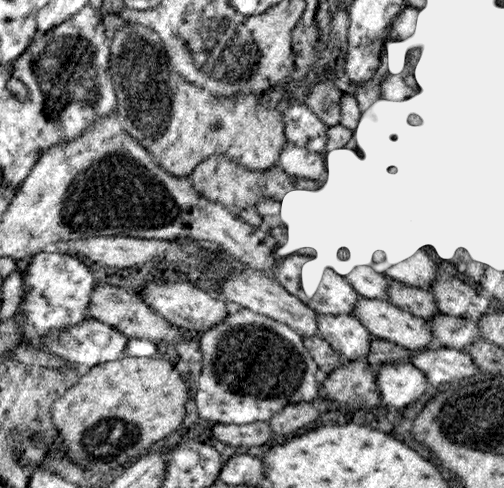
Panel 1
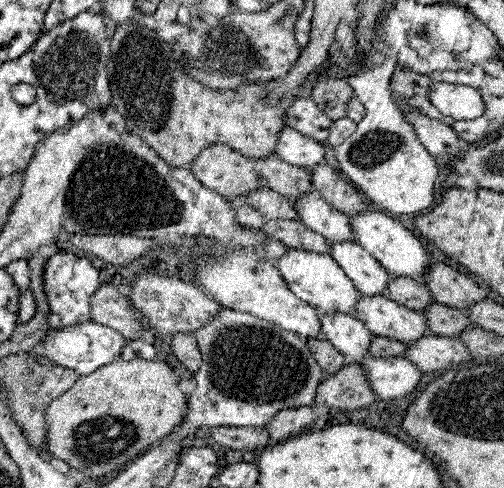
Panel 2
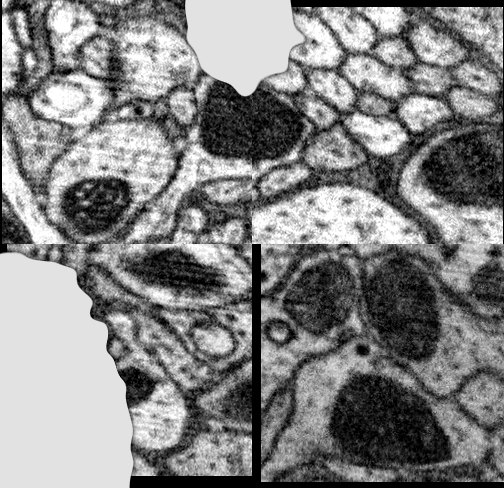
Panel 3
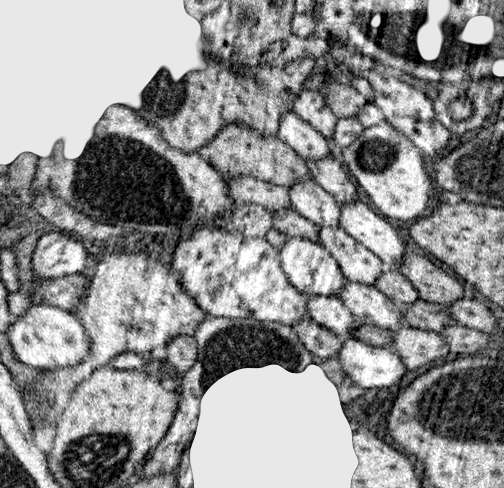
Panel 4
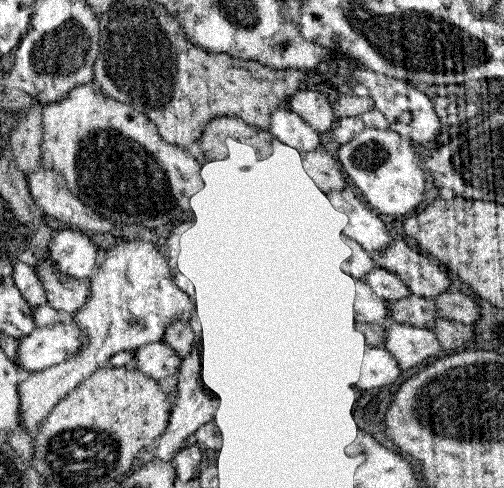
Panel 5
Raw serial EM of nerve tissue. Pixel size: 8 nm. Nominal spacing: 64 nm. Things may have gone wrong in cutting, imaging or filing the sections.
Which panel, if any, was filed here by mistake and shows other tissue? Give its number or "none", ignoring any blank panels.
none

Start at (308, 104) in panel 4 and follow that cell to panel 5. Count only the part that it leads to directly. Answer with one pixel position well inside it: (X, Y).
(309, 105)

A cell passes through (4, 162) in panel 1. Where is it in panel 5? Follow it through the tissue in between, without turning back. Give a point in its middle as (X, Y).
(60, 45)

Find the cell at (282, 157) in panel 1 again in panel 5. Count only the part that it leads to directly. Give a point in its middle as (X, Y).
(285, 124)

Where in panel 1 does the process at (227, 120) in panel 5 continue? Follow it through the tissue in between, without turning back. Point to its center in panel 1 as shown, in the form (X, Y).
(218, 180)

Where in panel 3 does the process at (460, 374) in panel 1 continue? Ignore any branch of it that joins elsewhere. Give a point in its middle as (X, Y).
(418, 113)

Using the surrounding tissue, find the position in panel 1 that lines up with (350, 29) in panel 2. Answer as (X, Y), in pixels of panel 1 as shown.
(347, 33)

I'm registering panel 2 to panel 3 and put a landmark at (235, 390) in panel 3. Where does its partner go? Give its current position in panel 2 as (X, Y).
(479, 148)

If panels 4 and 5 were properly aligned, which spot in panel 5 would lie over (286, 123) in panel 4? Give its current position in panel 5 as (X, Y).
(280, 125)

